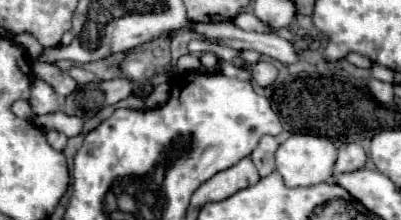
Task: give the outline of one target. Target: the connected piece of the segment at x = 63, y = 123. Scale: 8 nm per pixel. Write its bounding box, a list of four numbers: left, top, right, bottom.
[34,111,84,137]

